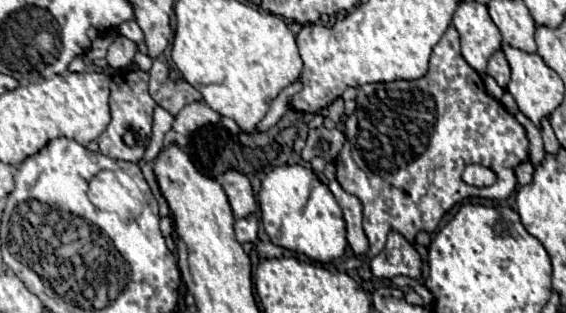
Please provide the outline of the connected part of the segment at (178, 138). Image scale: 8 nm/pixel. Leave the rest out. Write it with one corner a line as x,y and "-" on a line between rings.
190,103
174,117
172,129
164,137
164,147
170,145
172,141
186,145
186,139
194,129
208,125
208,123
218,123
220,119
222,117
216,111
212,111
206,103

